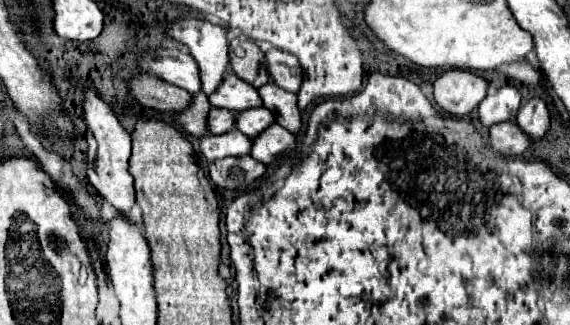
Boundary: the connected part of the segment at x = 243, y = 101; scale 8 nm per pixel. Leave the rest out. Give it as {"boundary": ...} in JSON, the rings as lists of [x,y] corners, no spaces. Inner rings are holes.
{"boundary":[[[232,72],[224,74],[222,84],[216,88],[216,92],[208,96],[208,100],[214,108],[226,108],[230,112],[242,112],[248,108],[262,106],[258,90],[234,76]]]}

